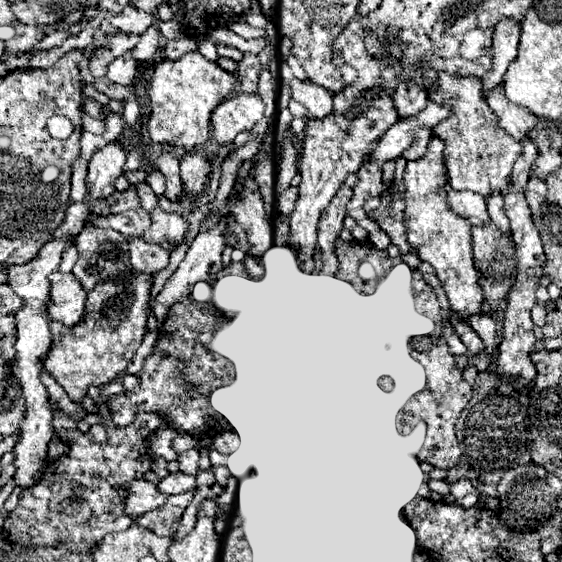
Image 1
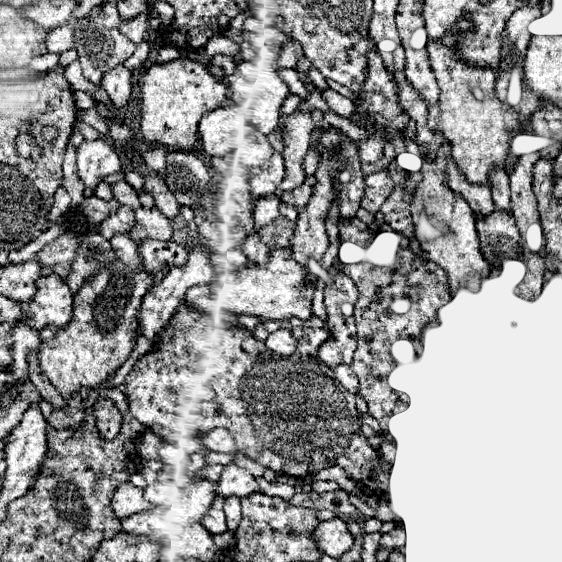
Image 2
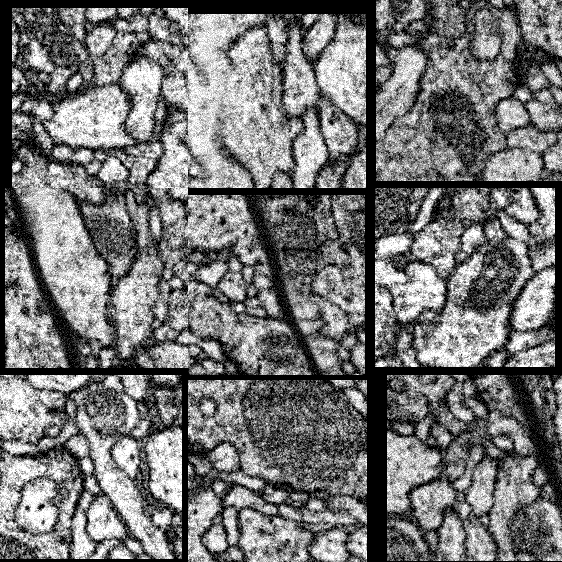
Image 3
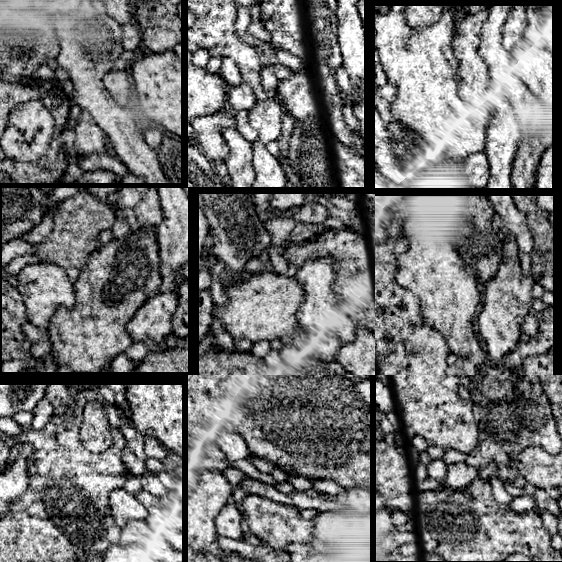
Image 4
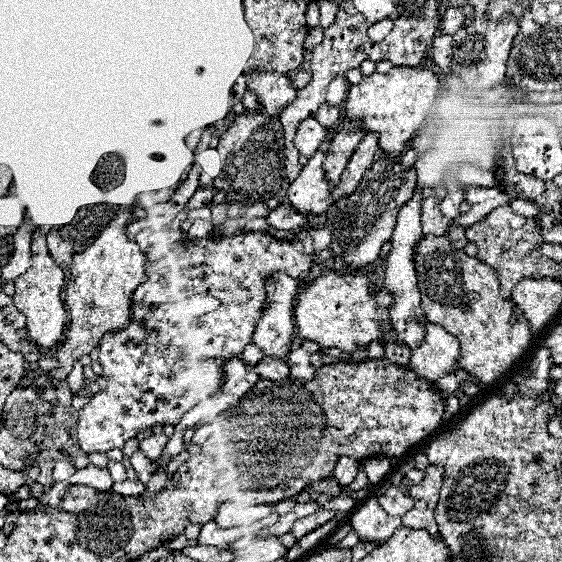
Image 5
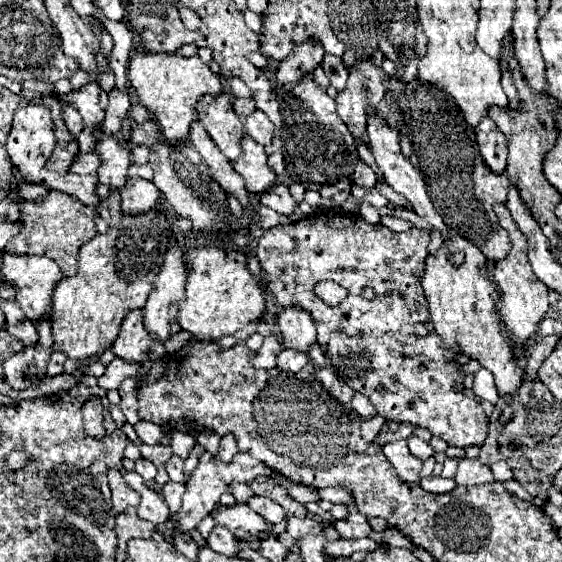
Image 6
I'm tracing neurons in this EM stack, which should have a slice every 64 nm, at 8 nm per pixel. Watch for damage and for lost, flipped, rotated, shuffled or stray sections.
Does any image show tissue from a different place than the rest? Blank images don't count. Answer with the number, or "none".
none

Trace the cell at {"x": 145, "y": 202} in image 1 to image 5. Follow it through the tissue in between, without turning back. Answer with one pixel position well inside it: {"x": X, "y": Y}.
{"x": 482, "y": 200}

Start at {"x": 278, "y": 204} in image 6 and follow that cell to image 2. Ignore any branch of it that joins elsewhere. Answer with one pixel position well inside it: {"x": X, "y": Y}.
{"x": 300, "y": 196}

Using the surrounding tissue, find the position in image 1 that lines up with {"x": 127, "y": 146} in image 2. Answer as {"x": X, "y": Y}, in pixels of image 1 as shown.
{"x": 138, "y": 141}

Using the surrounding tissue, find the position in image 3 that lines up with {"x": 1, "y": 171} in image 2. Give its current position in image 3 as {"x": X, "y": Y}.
{"x": 6, "y": 539}

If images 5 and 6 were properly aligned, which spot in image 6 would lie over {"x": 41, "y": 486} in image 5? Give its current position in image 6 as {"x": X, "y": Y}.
{"x": 522, "y": 487}

